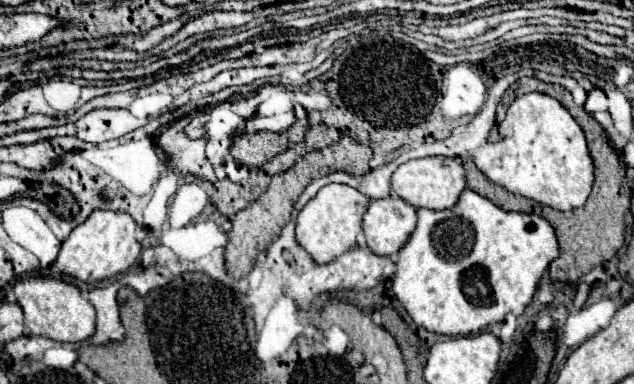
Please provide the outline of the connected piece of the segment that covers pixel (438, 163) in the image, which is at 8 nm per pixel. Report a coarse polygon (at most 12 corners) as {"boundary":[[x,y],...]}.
{"boundary":[[418,158],[392,174],[392,192],[414,208],[458,204],[458,158]]}

